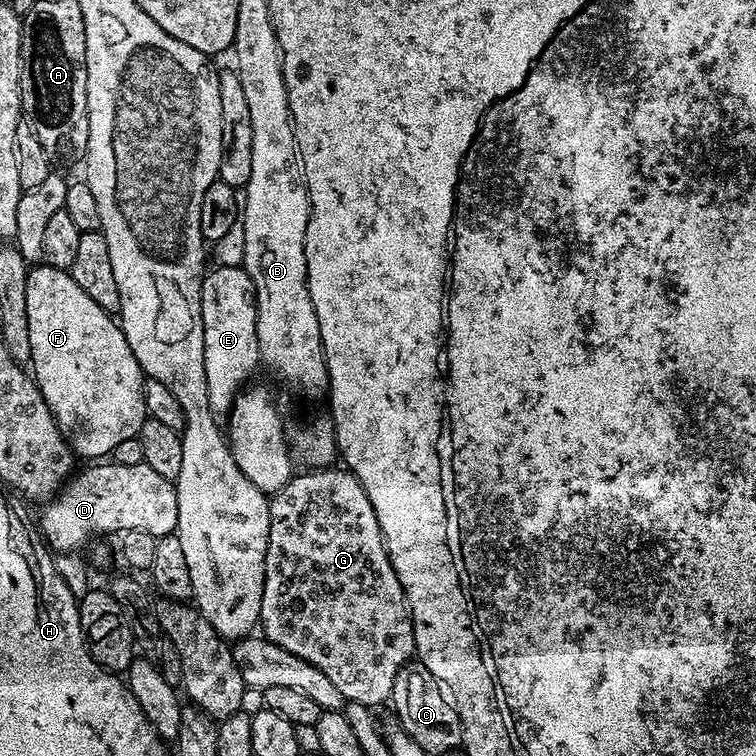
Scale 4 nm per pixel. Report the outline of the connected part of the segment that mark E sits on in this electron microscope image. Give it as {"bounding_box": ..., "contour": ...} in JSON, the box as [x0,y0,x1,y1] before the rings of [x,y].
{"bounding_box":[200,267,261,414],"contour":[[[213,267],[205,275],[200,291],[206,386],[213,412],[224,414],[231,409],[238,393],[261,367],[256,325],[256,291],[243,267]]]}

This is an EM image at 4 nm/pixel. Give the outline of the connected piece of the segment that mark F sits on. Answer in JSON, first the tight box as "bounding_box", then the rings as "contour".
{"bounding_box":[26,262,149,462],"contour":[[[43,262],[29,267],[28,277],[26,278],[26,318],[30,321],[30,372],[34,377],[36,384],[40,388],[42,398],[46,398],[46,406],[54,414],[58,422],[58,430],[64,436],[64,440],[72,447],[73,453],[77,457],[89,456],[89,461],[96,462],[101,458],[111,457],[114,446],[119,446],[121,442],[134,440],[139,437],[145,420],[149,419],[146,398],[144,397],[145,374],[140,368],[138,358],[134,358],[134,350],[130,350],[130,342],[126,342],[126,334],[121,330],[117,317],[111,312],[102,310],[78,282],[74,282],[71,271],[62,268],[52,268],[49,264]]]}

